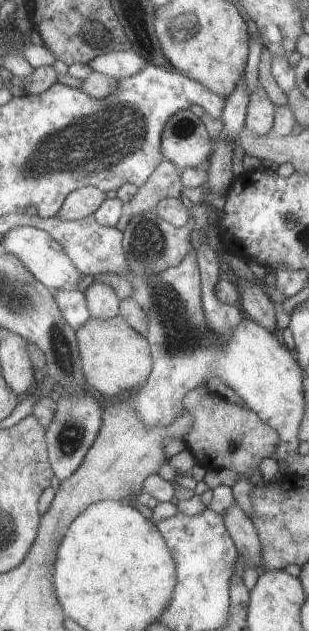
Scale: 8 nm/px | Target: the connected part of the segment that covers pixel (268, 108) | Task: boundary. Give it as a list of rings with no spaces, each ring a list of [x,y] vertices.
[[[264,89],[253,91],[247,106],[245,127],[258,136],[266,136],[274,129],[276,105]]]

